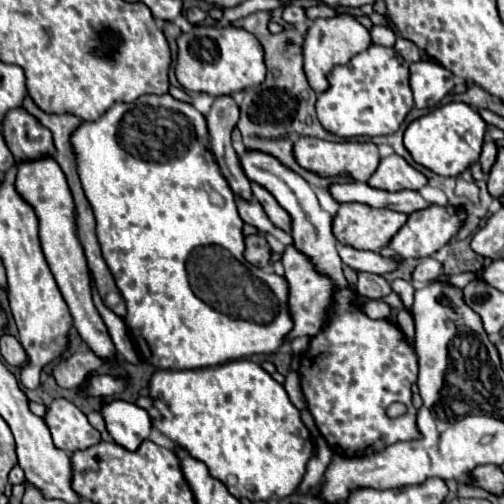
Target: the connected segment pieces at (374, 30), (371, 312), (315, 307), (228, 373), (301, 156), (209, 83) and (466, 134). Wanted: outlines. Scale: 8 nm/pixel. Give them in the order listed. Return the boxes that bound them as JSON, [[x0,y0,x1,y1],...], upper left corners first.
[[369,25,395,47],[361,301,393,319],[283,245,335,341],[151,359,313,501],[293,137,381,183],[175,25,267,97],[403,103,487,177]]

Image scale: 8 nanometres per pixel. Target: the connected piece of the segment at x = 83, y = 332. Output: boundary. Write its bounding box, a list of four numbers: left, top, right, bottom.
[15,157,117,363]

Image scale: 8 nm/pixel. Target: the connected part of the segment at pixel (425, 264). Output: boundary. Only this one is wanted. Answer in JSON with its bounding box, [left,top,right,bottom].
[411,257,443,283]

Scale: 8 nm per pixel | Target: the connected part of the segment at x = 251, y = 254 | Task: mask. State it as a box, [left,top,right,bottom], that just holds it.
[245,235,271,267]

